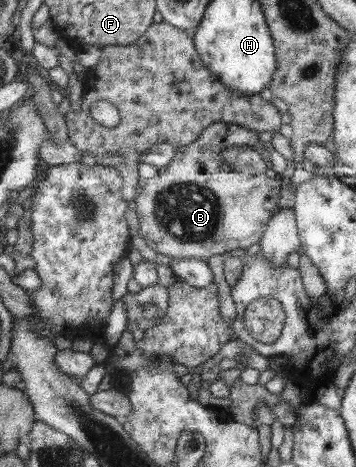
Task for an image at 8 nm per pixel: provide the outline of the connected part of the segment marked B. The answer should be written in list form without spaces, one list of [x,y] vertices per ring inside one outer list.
[[[215,123],[210,127],[206,127],[200,134],[186,146],[178,148],[175,159],[166,167],[156,167],[156,175],[151,179],[147,179],[143,182],[143,193],[136,197],[135,204],[140,219],[138,234],[145,240],[147,245],[151,247],[156,253],[166,255],[172,260],[174,258],[196,258],[196,260],[207,261],[207,259],[214,255],[222,255],[228,251],[234,251],[236,249],[248,249],[251,244],[259,242],[260,237],[267,228],[270,218],[276,211],[283,209],[280,207],[280,188],[284,188],[284,176],[280,172],[276,172],[276,168],[266,170],[260,175],[248,175],[248,172],[238,172],[231,168],[230,162],[224,161],[220,156],[220,150],[227,146],[242,145],[250,146],[253,150],[260,150],[258,146],[257,133],[247,128],[234,125],[231,123]]]

